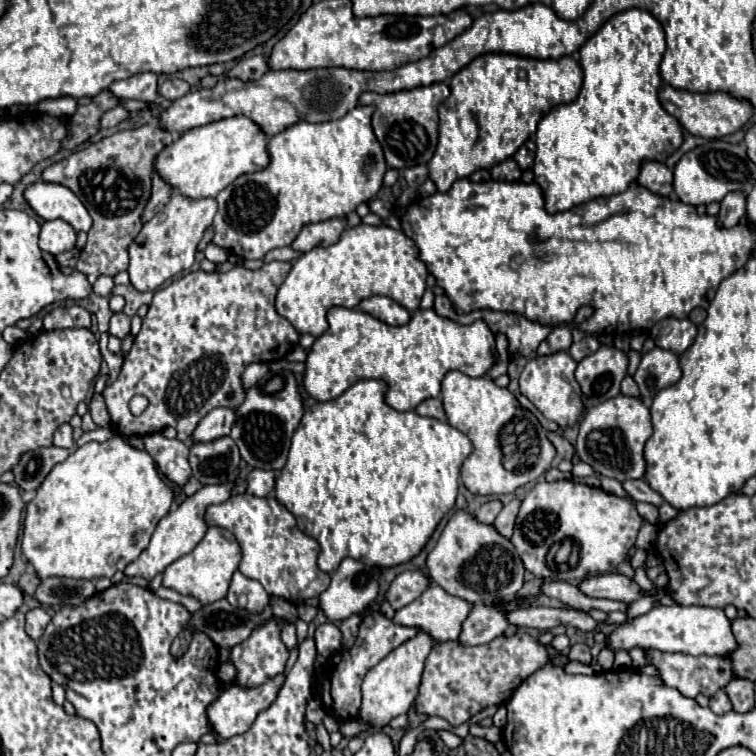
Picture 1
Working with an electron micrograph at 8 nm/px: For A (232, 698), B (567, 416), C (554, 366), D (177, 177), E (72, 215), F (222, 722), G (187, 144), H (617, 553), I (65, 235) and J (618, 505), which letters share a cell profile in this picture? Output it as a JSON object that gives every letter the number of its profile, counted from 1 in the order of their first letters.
{"A":1,"B":2,"C":2,"D":3,"E":4,"F":1,"G":3,"H":5,"I":6,"J":5}

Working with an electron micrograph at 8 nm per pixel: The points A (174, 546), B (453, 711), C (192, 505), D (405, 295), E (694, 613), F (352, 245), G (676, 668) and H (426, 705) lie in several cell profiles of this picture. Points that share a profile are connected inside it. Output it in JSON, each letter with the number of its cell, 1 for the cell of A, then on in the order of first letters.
{"A":1,"B":2,"C":1,"D":3,"E":4,"F":3,"G":5,"H":2}

